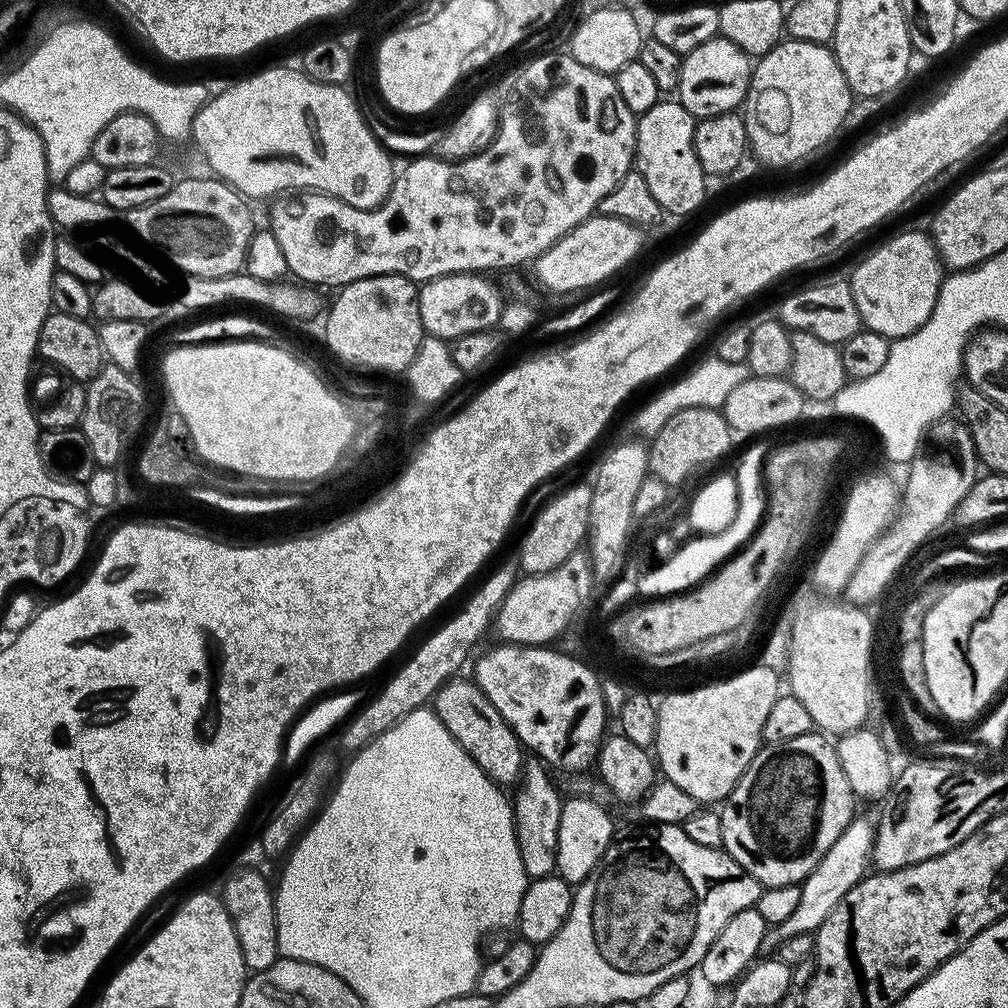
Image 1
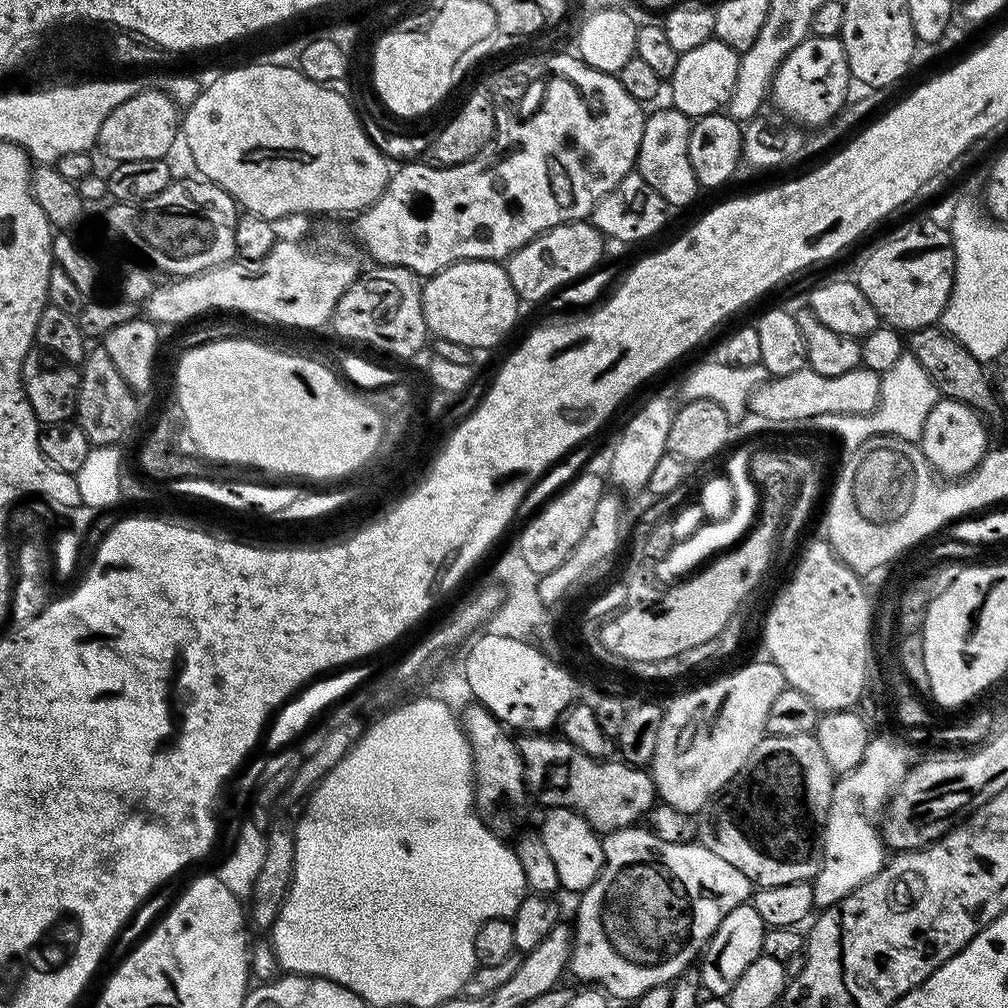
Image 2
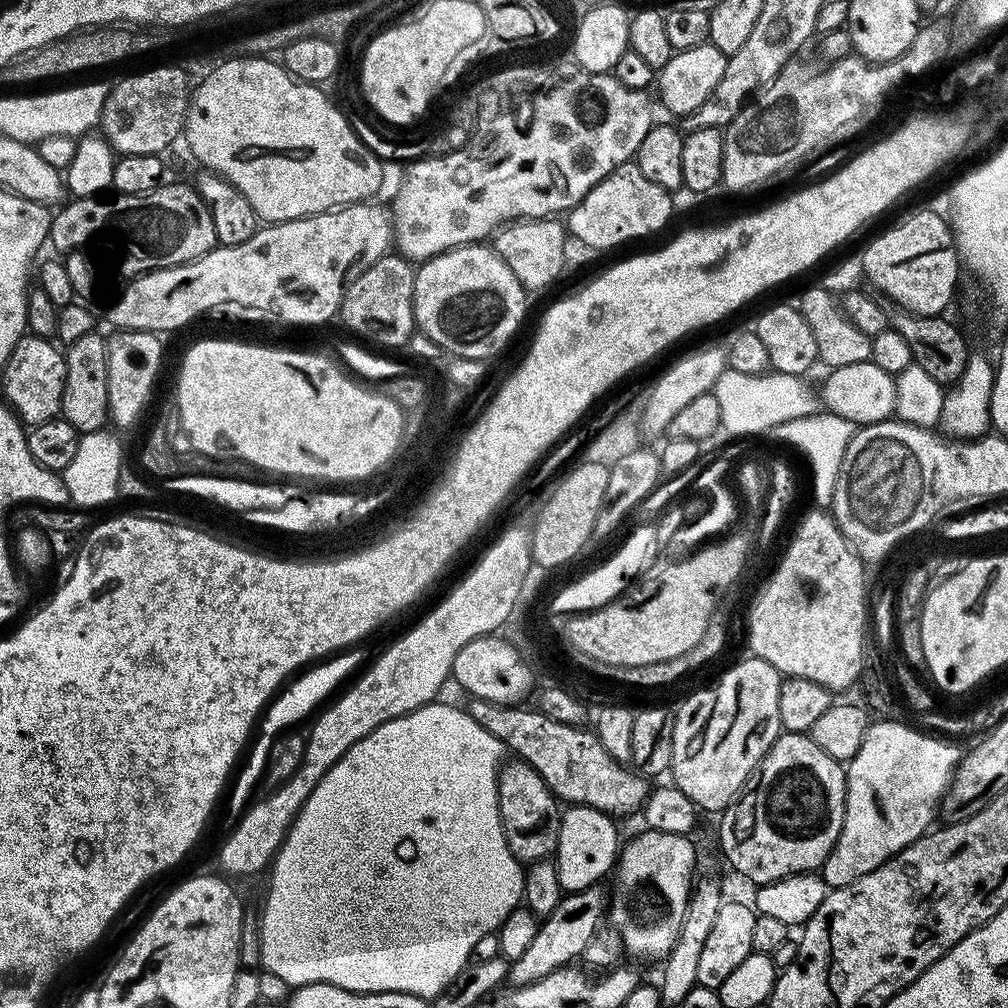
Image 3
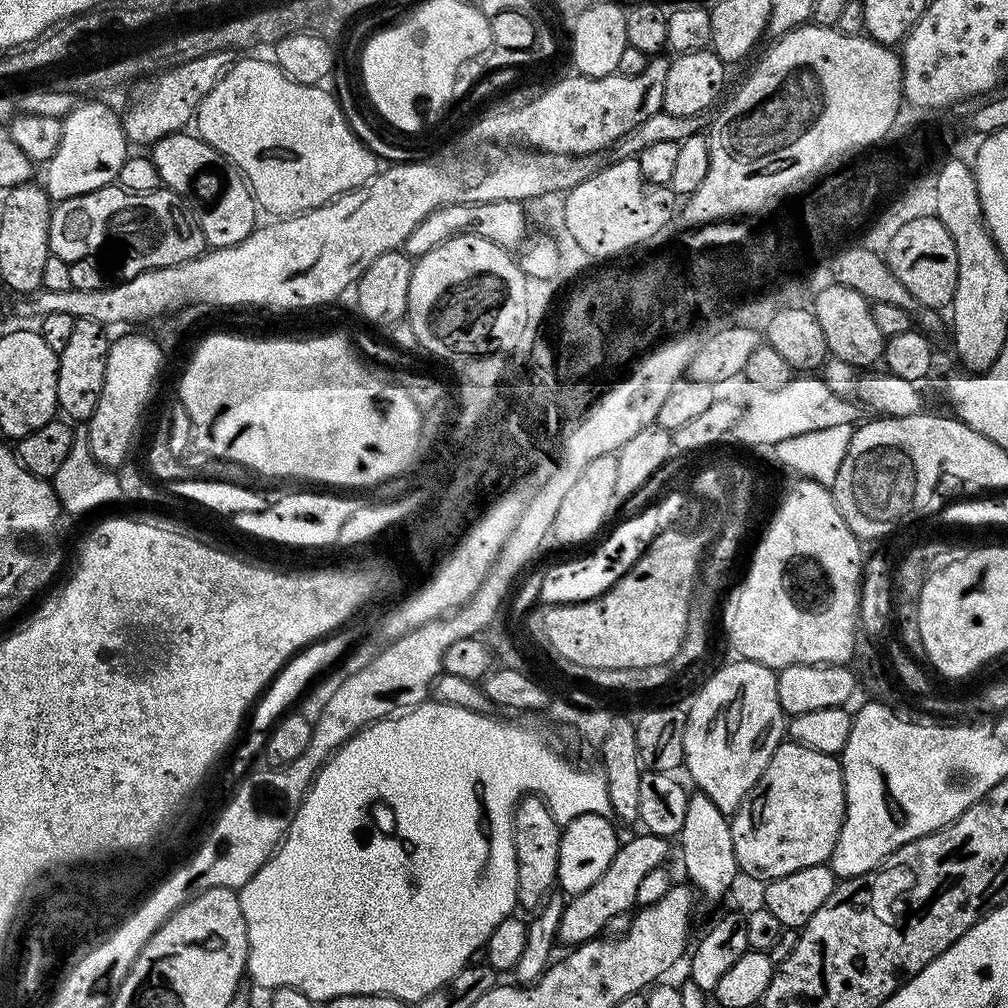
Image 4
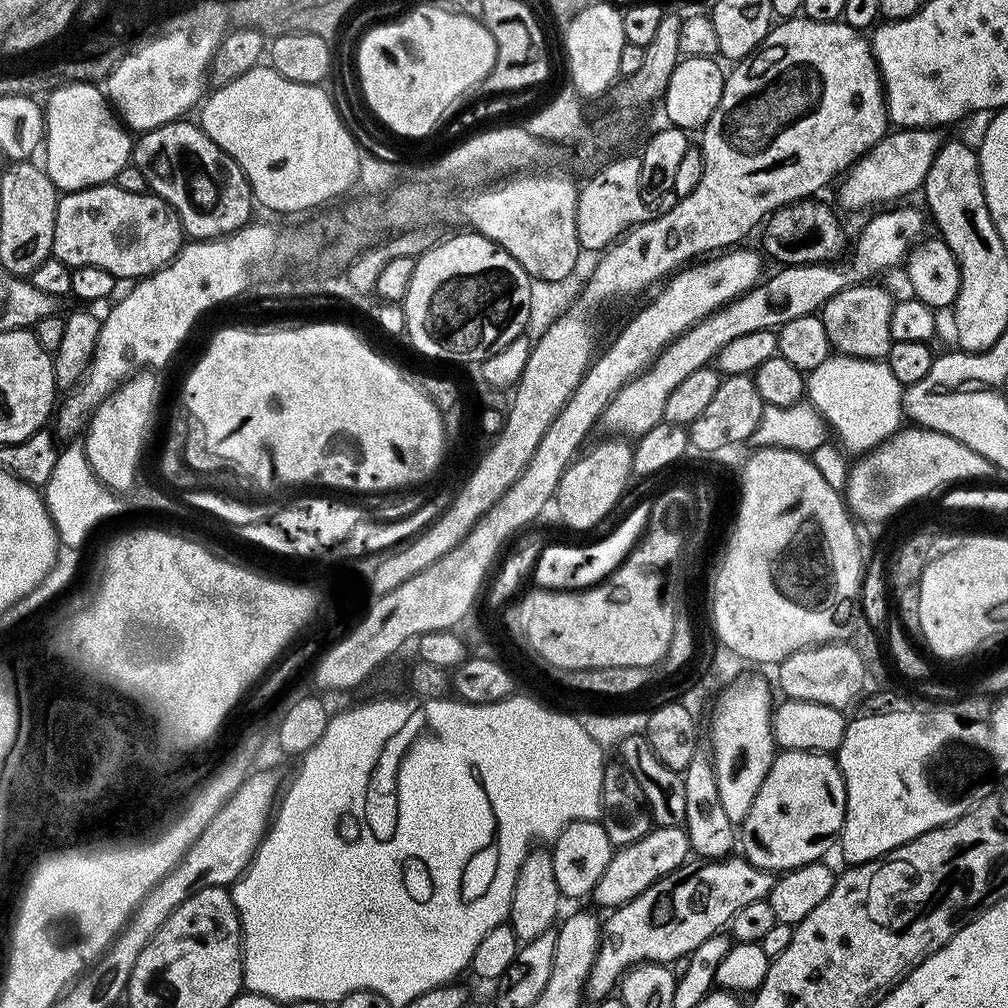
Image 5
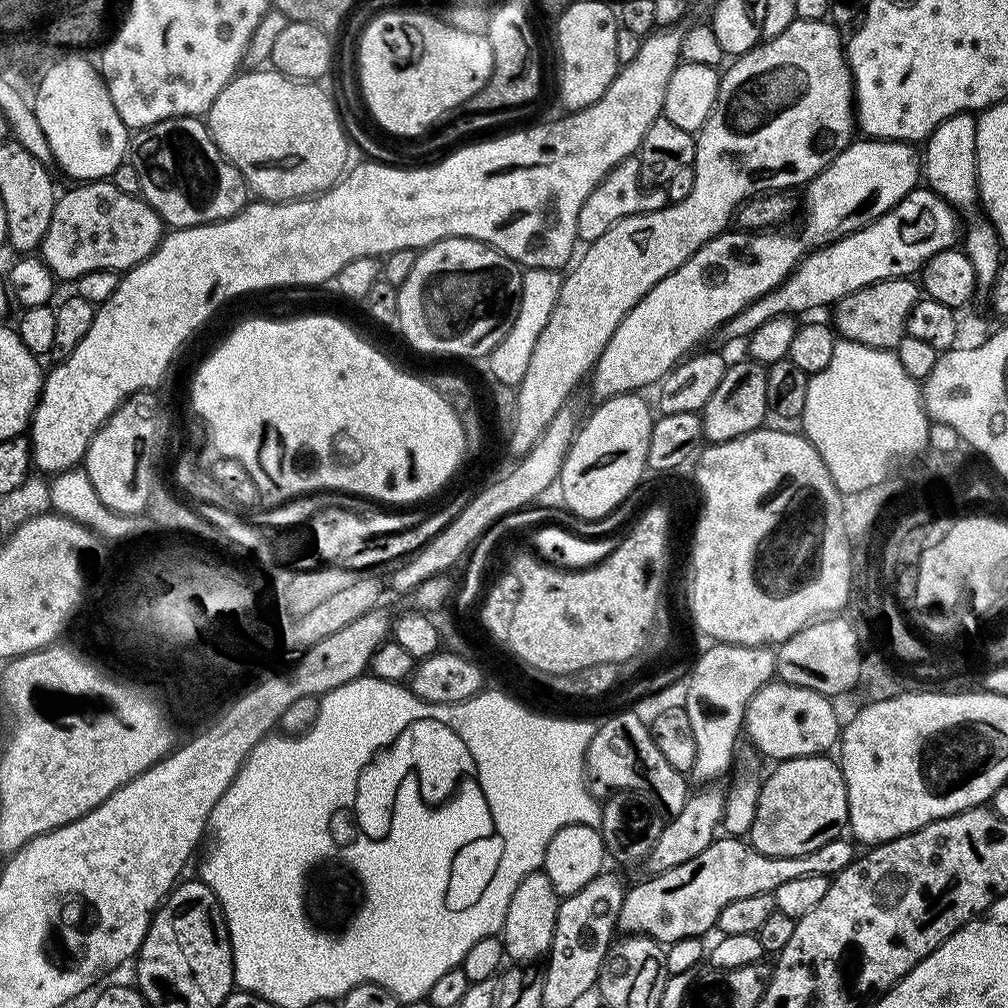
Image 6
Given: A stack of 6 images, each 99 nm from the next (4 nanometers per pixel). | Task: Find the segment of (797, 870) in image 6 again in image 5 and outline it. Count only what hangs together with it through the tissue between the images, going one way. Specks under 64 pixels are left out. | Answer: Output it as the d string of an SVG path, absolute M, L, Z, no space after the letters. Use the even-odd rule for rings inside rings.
M732 854L722 860L701 859L700 864L685 862L678 870L666 874L654 886L642 890L638 898L626 902L621 908L613 908L607 913L602 924L600 949L594 958L594 966L584 983L587 999L593 1002L607 1000L617 991L620 980L625 972L635 968L637 964L667 964L683 960L692 955L706 938L717 935L727 925L742 906L750 902L766 900L770 890L776 884L776 876L771 872L756 868L743 855Z

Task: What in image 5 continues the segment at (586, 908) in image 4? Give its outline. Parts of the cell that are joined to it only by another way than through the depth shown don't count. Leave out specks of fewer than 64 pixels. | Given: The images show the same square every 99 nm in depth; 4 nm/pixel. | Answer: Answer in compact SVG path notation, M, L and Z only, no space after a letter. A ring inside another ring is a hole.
M653 827L646 838L638 838L638 842L630 842L630 846L613 851L606 870L602 870L602 878L592 888L591 899L596 899L597 909L611 910L621 908L626 902L638 898L642 890L654 886L666 874L678 870L689 859L688 834L683 827Z

